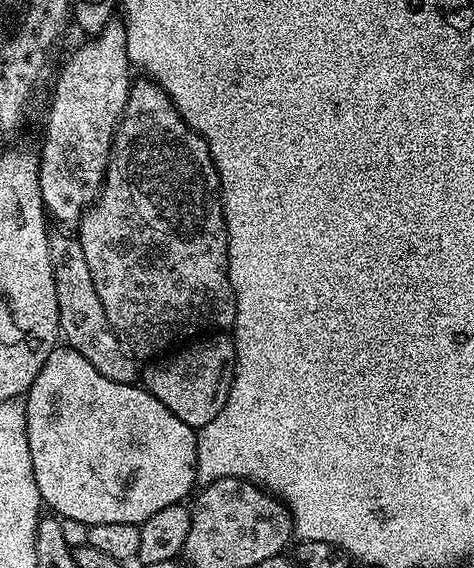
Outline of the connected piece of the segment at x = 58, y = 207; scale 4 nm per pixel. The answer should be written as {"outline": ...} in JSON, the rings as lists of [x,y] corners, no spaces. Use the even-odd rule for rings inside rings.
{"outline":[[[113,18],[96,33],[85,39],[85,44],[73,54],[64,69],[59,69],[55,77],[56,89],[52,92],[52,105],[48,108],[48,121],[44,124],[44,145],[38,148],[40,158],[40,185],[42,202],[47,215],[57,225],[79,225],[80,215],[88,205],[95,202],[104,184],[104,175],[108,169],[108,155],[112,149],[112,139],[124,116],[124,107],[128,101],[128,51],[126,50],[126,30],[119,19]]]}

